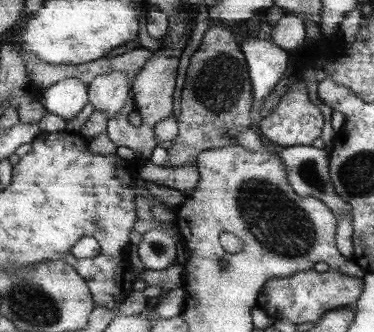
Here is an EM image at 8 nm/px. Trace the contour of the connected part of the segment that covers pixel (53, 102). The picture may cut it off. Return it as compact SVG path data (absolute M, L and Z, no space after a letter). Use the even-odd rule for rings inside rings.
M77 77L59 81L55 87L37 95L37 99L45 105L47 111L53 111L69 121L75 119L87 107L87 103L91 103L89 85Z

